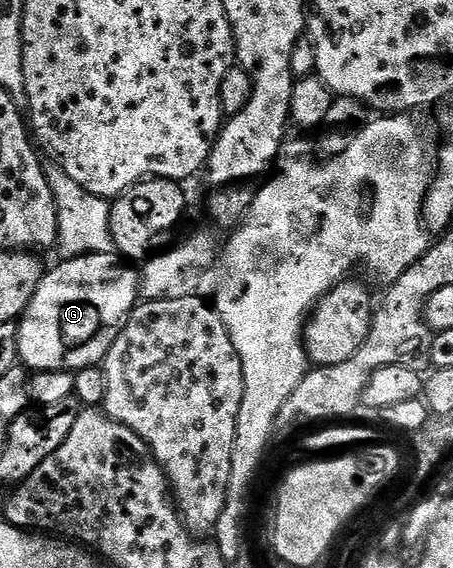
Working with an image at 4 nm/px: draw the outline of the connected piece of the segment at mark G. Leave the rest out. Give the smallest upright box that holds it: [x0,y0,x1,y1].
[18,253,140,371]

